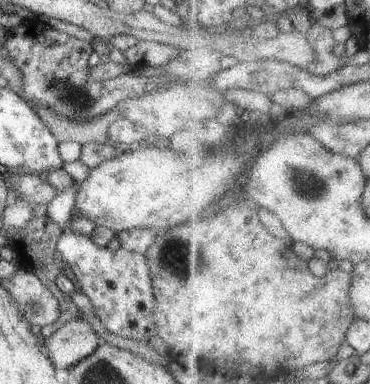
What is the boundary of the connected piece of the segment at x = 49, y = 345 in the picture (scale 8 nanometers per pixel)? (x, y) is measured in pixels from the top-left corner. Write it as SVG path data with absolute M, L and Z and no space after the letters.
M83 315L66 322L42 341L45 354L57 367L69 368L96 351L98 335Z

